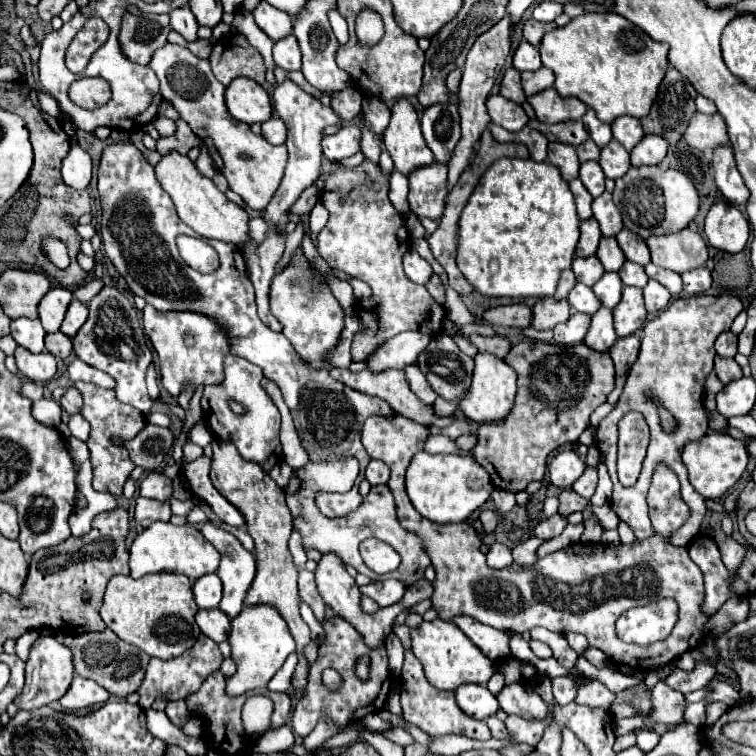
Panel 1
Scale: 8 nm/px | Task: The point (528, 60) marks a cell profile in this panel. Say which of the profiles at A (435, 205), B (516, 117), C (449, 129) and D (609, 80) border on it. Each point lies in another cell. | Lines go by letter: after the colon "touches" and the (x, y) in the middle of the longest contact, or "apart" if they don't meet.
A: apart
B: apart
C: apart
D: touches (540, 56)

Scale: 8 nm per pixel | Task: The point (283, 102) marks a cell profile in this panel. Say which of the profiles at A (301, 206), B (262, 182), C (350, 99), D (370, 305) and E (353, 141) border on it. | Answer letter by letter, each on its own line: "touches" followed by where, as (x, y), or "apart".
A: touches (299, 197)
B: touches (281, 178)
C: touches (335, 113)
D: touches (320, 166)
E: touches (320, 146)

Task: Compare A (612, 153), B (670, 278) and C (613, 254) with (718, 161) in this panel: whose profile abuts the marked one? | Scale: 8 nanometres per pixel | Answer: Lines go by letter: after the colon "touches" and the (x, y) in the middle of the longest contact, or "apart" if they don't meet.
A: apart
B: apart
C: apart

